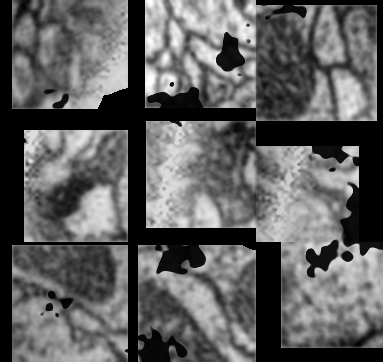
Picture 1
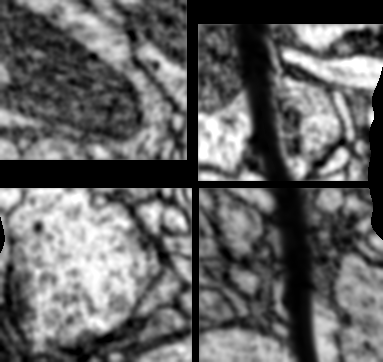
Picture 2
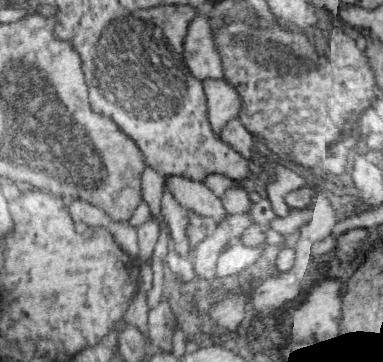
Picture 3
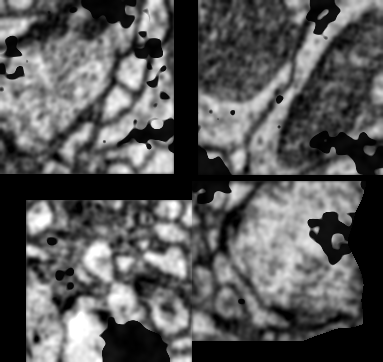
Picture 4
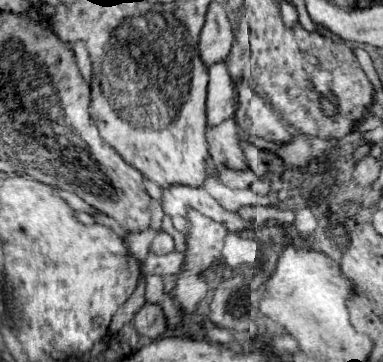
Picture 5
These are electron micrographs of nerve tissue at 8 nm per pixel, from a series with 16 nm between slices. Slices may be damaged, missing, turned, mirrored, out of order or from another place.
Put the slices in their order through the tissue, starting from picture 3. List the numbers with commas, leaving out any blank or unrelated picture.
3, 1, 4, 2, 5

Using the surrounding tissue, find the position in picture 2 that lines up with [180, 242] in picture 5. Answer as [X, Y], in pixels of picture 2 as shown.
[203, 222]

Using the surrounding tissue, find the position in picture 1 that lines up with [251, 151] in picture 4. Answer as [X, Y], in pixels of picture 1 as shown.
[164, 18]

